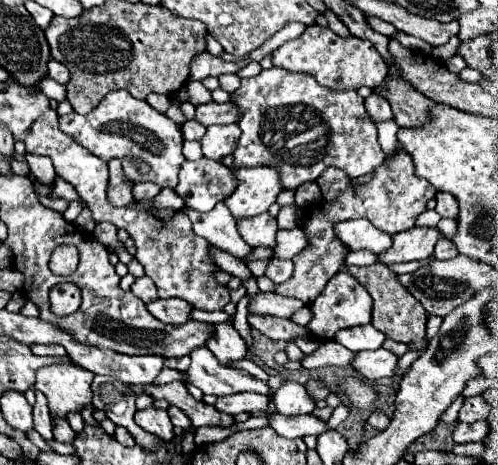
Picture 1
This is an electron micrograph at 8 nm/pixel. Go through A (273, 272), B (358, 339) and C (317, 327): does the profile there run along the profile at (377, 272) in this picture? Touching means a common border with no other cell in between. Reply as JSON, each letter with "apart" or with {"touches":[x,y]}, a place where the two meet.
{"A":"apart","B":{"touches":[378,329]},"C":{"touches":[364,289]}}

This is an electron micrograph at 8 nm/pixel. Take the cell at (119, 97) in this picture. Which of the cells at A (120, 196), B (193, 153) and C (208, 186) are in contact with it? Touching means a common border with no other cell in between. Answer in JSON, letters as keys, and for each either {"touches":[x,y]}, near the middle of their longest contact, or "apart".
{"A":{"touches":[122,169]},"B":{"touches":[181,150]},"C":{"touches":[178,174]}}

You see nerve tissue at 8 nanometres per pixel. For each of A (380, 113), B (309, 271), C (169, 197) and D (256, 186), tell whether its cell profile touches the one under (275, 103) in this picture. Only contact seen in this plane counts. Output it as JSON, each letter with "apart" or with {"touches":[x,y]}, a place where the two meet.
{"A":{"touches":[368,113]},"B":{"touches":[335,168]},"C":"apart","D":{"touches":[268,167]}}

